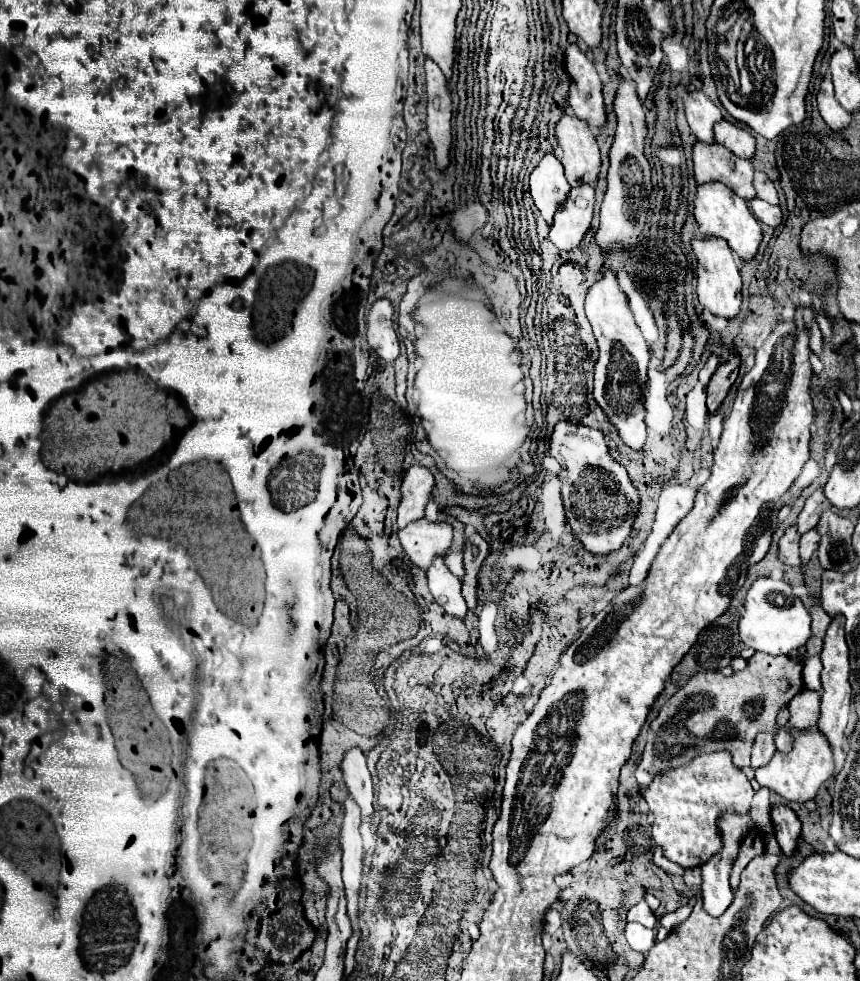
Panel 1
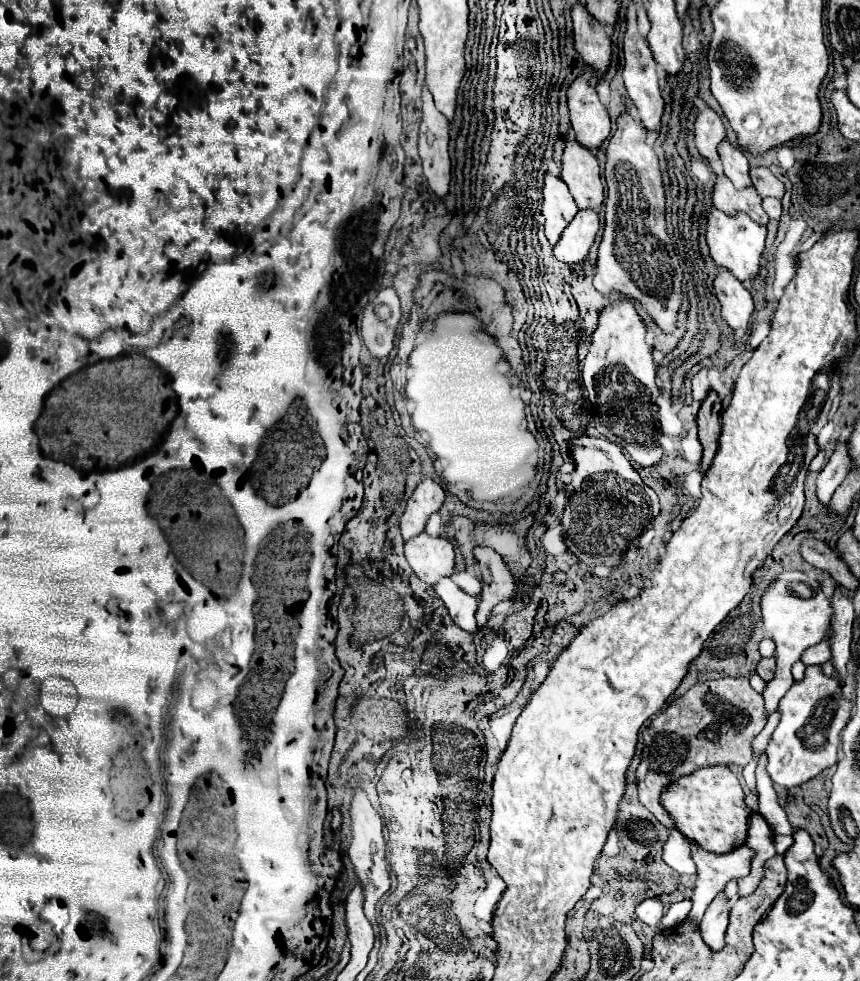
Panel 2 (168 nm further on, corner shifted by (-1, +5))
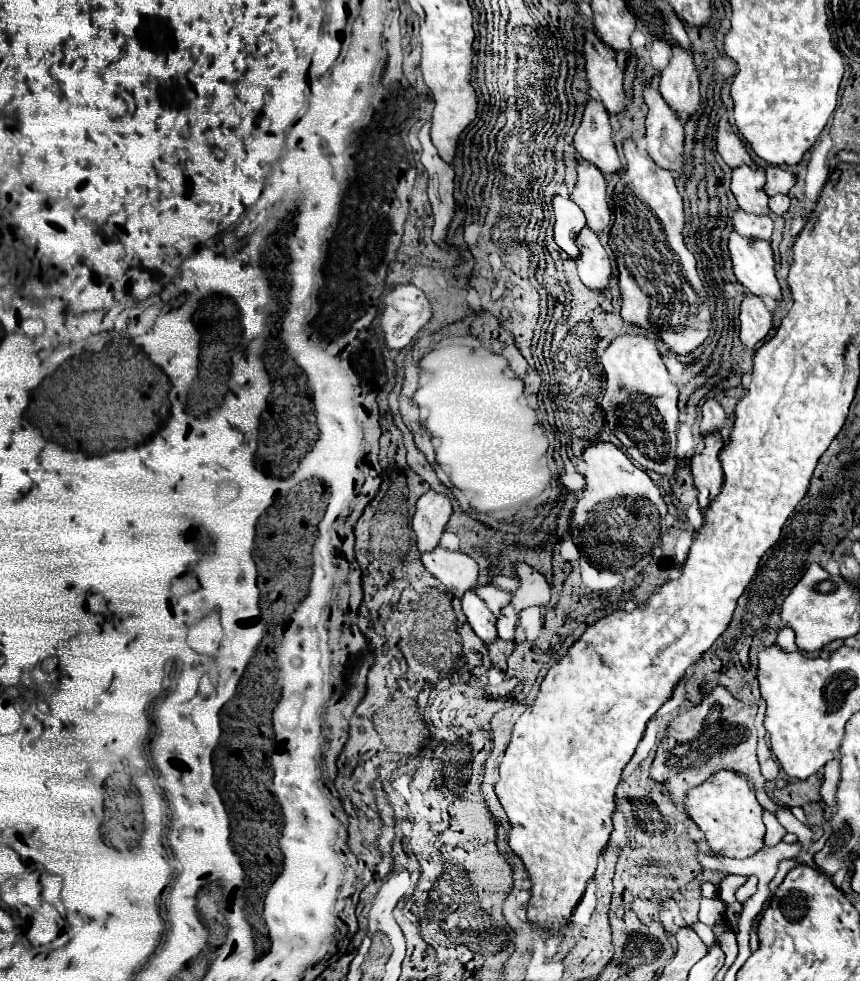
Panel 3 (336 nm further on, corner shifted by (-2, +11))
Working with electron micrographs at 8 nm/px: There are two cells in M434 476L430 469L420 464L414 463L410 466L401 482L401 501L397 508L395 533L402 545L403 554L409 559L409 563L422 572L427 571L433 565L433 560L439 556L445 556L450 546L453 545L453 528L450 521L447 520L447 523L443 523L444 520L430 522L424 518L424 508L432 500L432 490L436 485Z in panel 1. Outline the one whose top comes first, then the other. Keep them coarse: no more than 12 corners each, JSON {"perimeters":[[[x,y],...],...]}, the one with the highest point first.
{"perimeters":[[[414,463],[401,482],[396,530],[424,518],[436,485]],[[426,518],[396,530],[422,572],[453,545],[450,521]]]}

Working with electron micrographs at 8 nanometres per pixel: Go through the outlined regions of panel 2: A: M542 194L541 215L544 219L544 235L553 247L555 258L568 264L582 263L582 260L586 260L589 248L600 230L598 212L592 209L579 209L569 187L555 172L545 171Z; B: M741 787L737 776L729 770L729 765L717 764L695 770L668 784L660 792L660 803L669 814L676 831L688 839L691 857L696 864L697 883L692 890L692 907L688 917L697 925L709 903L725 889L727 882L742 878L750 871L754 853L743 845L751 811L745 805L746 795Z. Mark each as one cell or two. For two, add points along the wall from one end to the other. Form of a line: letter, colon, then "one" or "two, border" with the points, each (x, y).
A: two, border (580, 209), (563, 228), (557, 243), (553, 247)
B: two, border (689, 841), (692, 840), (704, 849), (715, 853), (725, 853), (738, 846), (742, 846)

